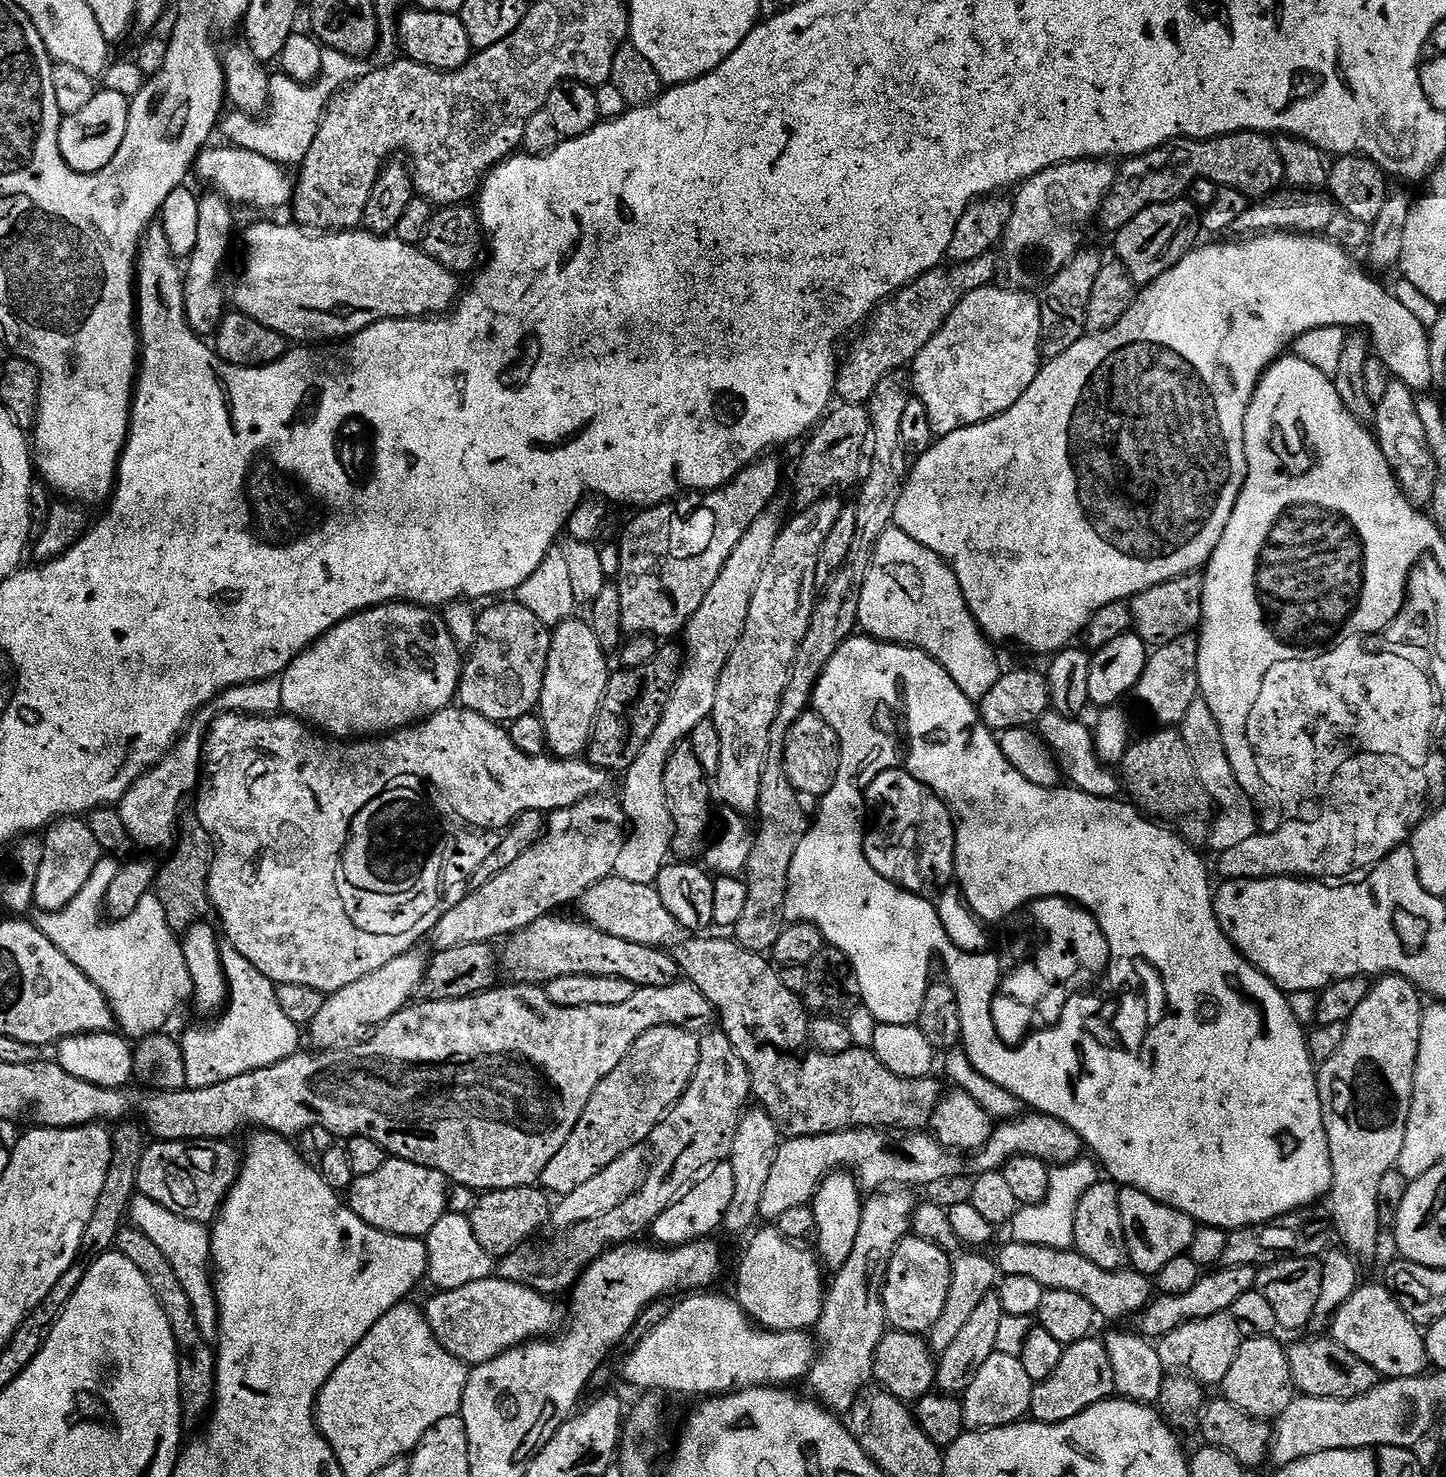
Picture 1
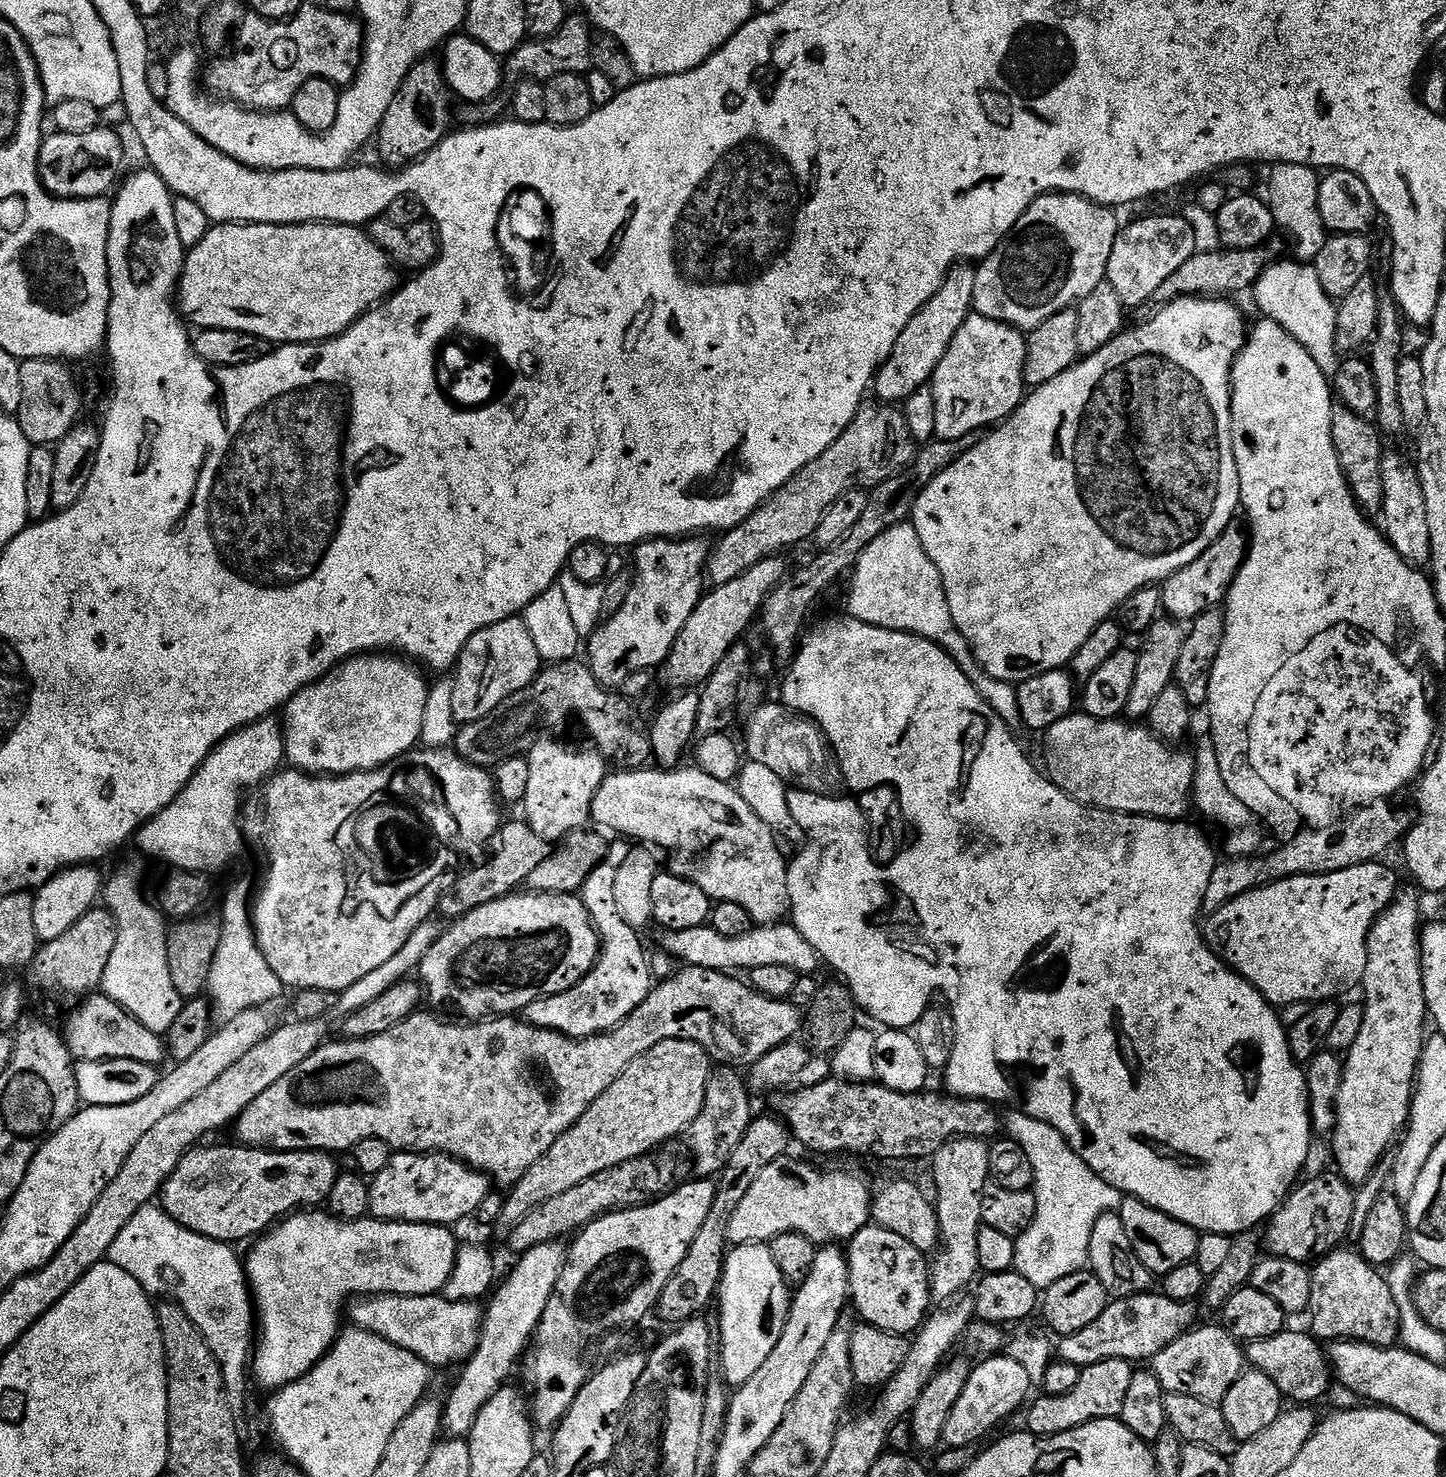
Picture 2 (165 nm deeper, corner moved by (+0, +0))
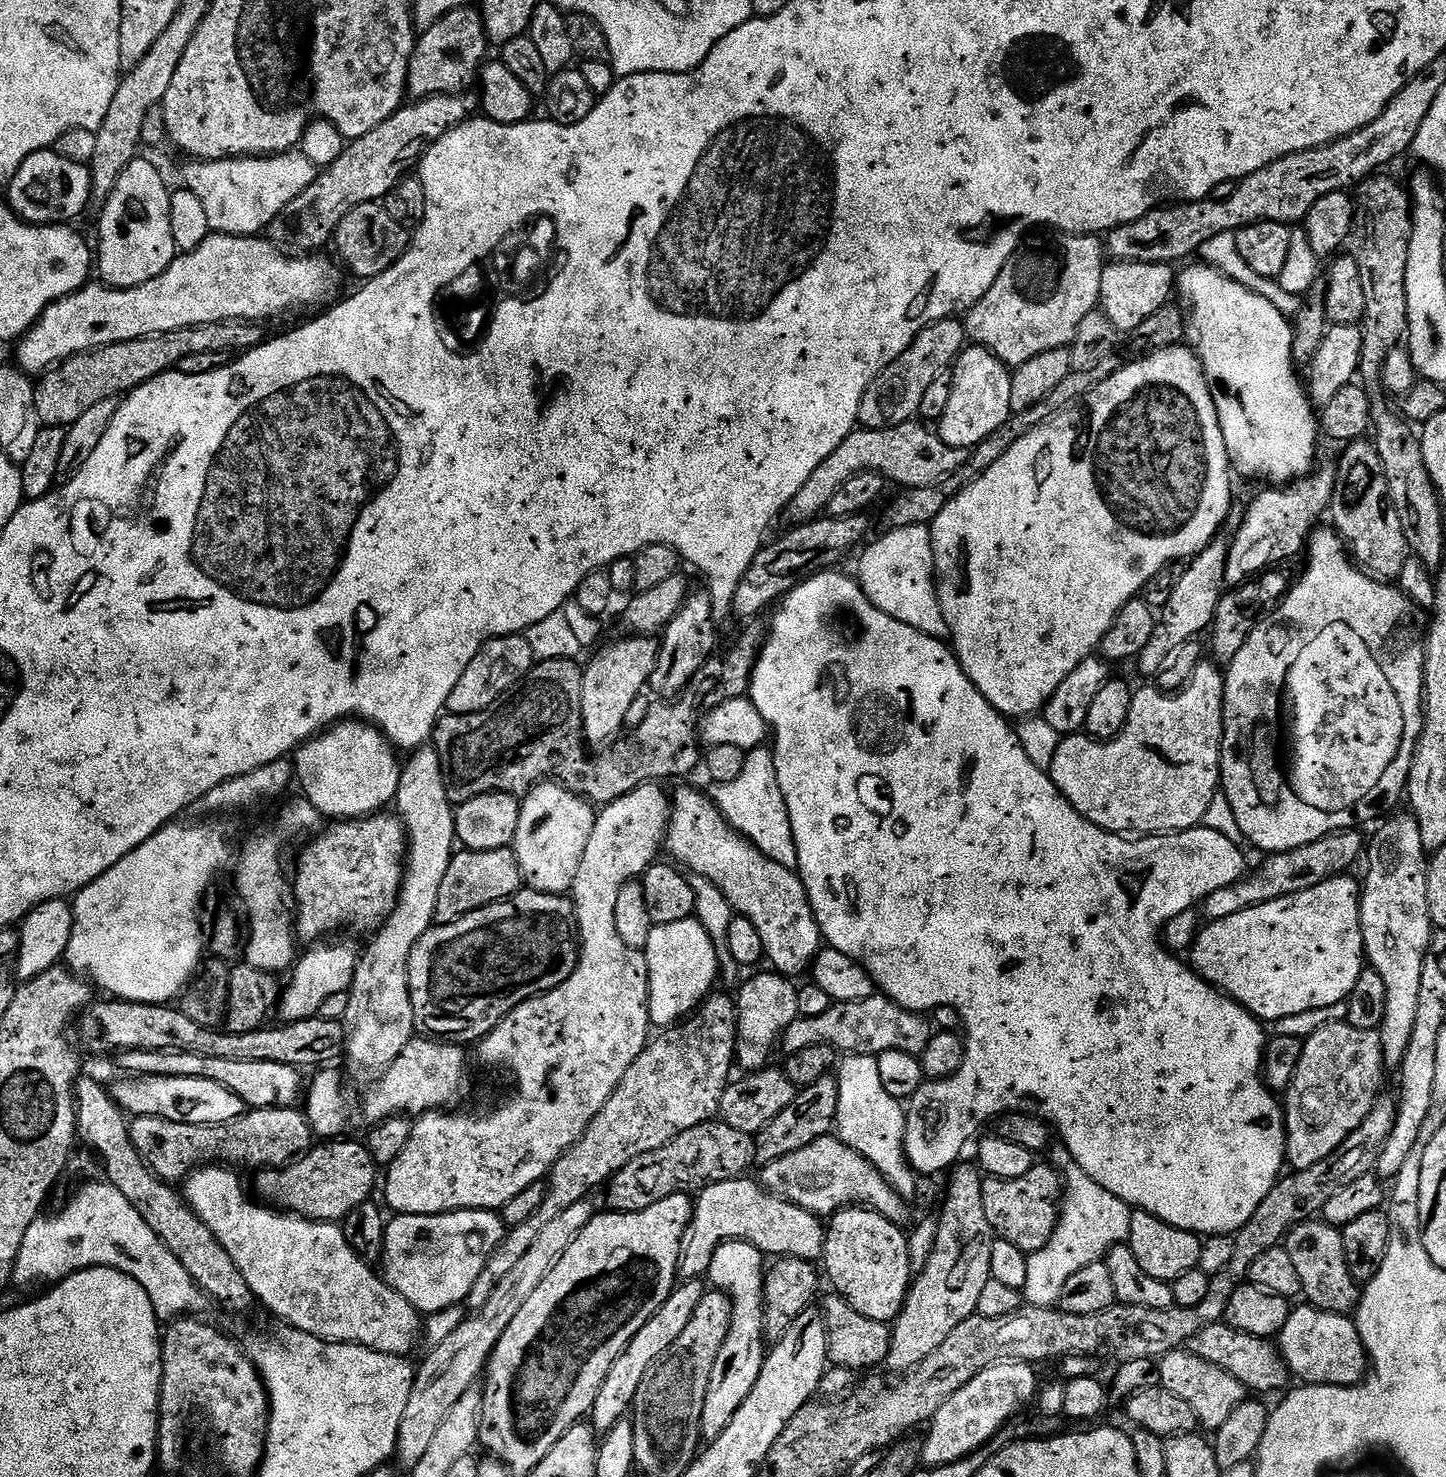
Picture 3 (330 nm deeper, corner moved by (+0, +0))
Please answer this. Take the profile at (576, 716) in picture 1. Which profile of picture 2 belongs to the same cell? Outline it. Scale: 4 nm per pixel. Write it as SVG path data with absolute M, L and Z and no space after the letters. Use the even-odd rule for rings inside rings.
M540 738L527 749L526 759L530 766L530 783L522 801L526 823L532 827L536 839L541 842L559 842L572 832L579 832L589 823L592 814L594 794L602 786L610 768L596 750L579 752L567 748L556 740ZM540 740L540 741L539 741Z

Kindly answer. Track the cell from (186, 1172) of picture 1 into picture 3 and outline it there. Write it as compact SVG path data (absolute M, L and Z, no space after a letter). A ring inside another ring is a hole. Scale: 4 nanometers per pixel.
M324 1142L319 1146L313 1146L308 1149L304 1155L299 1156L298 1159L292 1161L291 1164L287 1164L285 1168L266 1168L255 1173L256 1175L256 1192L255 1195L259 1197L261 1201L267 1202L269 1205L275 1206L280 1210L287 1210L297 1216L304 1216L308 1220L323 1220L325 1222L342 1222L350 1214L350 1210L354 1210L358 1206L362 1206L367 1200L373 1199L374 1193L378 1188L378 1176L376 1180L376 1171L378 1171L378 1165L376 1160L370 1154L370 1150L363 1143L360 1144L336 1144L340 1142Z

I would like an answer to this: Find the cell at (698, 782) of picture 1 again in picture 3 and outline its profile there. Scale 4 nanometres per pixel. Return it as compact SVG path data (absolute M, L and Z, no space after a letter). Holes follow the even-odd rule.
M693 591L684 600L684 604L674 618L670 618L670 622L666 625L662 635L658 640L658 647L656 650L656 665L654 666L654 674L650 681L651 691L656 691L655 694L660 698L677 697L681 691L691 682L709 659L711 659L716 648L716 628L718 628L717 621L712 618L712 597L707 591L696 592Z

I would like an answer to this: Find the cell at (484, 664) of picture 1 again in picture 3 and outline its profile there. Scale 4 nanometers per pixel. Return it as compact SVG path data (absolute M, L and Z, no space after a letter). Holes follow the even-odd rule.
M523 635L499 636L486 641L478 650L474 662L466 666L466 674L462 674L458 686L454 686L448 699L447 711L465 716L490 706L502 694L506 694L506 690L514 687L532 669L533 663L531 648Z

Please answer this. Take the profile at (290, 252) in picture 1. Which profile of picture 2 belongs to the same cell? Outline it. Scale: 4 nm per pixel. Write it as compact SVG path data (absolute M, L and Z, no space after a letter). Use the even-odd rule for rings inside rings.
M329 223L292 225L216 224L209 227L206 238L202 238L202 242L198 242L198 246L194 246L185 255L184 269L180 271L180 283L178 285L178 301L180 300L181 312L179 315L196 330L202 328L238 330L246 334L254 334L258 338L266 338L273 346L315 344L341 336L350 325L369 315L377 306L383 305L384 301L398 287L395 271L397 272L397 269L394 267L392 259L376 245L375 240L363 227Z

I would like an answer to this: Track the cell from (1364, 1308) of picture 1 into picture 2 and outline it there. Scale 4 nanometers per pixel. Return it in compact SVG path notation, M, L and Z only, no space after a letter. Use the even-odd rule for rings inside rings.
M1337 1250L1321 1256L1311 1269L1312 1289L1308 1303L1308 1312L1312 1316L1311 1335L1321 1342L1357 1340L1379 1348L1391 1348L1400 1340L1400 1303L1394 1298L1385 1273L1377 1265L1368 1263L1359 1251L1344 1251Z

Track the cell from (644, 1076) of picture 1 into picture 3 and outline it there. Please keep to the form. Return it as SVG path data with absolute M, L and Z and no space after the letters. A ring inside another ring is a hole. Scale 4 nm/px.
M709 995L708 999L700 1005L698 1011L689 1015L683 1022L661 1031L657 1040L656 1037L649 1039L642 1054L638 1054L638 1058L630 1066L630 1070L626 1070L622 1082L618 1082L618 1086L614 1090L614 1094L610 1094L606 1106L602 1106L602 1110L598 1110L598 1114L592 1119L580 1141L573 1148L565 1150L556 1159L556 1163L552 1165L552 1170L546 1177L547 1192L544 1201L538 1206L537 1212L521 1225L507 1229L504 1241L493 1250L482 1274L478 1274L478 1279L474 1282L474 1290L470 1290L466 1301L467 1307L472 1312L482 1310L482 1306L486 1306L486 1302L490 1302L490 1294L494 1294L494 1290L502 1282L502 1278L506 1278L506 1274L510 1274L510 1270L514 1270L514 1266L526 1254L526 1250L530 1250L530 1246L534 1246L534 1238L538 1238L542 1226L547 1226L551 1220L558 1218L558 1214L562 1214L567 1208L574 1206L574 1202L591 1197L592 1191L599 1184L600 1187L607 1185L612 1175L618 1170L622 1170L622 1166L626 1166L626 1162L634 1162L634 1158L638 1158L650 1150L658 1150L662 1146L666 1146L674 1137L682 1134L682 1130L690 1130L690 1126L705 1124L719 1113L720 1099L730 1083L728 1075L731 1074L732 1068L734 1069L737 1034L735 999L731 995L716 995Z

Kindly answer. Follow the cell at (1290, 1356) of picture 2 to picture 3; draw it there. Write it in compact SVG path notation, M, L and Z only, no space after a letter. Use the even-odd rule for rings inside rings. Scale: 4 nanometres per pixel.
M1227 1322L1206 1326L1206 1330L1188 1341L1186 1348L1195 1356L1226 1370L1226 1374L1238 1378L1249 1393L1264 1394L1260 1392L1276 1392L1279 1388L1289 1387L1288 1364L1281 1356L1279 1347L1271 1339L1234 1330Z

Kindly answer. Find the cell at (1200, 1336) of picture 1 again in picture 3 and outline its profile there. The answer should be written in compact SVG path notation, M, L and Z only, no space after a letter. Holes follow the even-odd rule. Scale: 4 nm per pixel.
M1177 1350L1168 1352L1159 1357L1158 1367L1160 1372L1159 1387L1170 1390L1178 1394L1186 1402L1190 1402L1190 1410L1194 1410L1197 1421L1204 1424L1209 1430L1215 1430L1230 1418L1236 1407L1246 1398L1246 1390L1238 1378L1226 1374L1218 1366L1195 1356L1194 1353L1187 1350Z

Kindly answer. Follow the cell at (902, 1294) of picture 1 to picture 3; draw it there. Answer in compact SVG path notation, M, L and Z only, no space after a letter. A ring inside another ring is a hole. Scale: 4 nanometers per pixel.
M867 1207L842 1208L826 1224L822 1272L827 1283L829 1280L836 1287L835 1295L858 1310L858 1314L891 1325L903 1310L908 1290L914 1283L905 1229Z

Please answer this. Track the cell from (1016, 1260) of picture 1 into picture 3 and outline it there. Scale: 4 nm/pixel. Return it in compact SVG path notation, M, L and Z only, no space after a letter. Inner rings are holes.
M832 1134L815 1139L793 1154L783 1155L765 1165L761 1172L760 1182L767 1191L821 1218L831 1217L849 1206L868 1207L892 1224L901 1226L907 1225L910 1218L909 1203L895 1192L883 1174L868 1159Z

